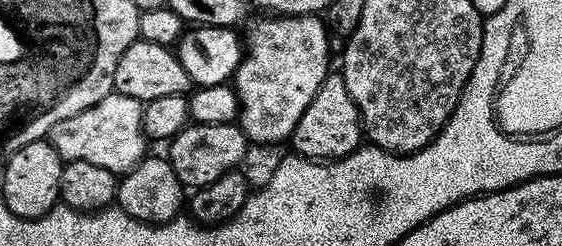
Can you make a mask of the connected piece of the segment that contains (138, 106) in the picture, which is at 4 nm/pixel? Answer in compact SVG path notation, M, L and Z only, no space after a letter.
M113 90L101 98L101 102L89 106L89 110L81 110L81 114L65 118L65 122L57 122L57 126L51 128L49 142L64 162L93 162L96 166L105 166L105 170L122 174L149 152L149 141L143 135L143 105L144 101Z

